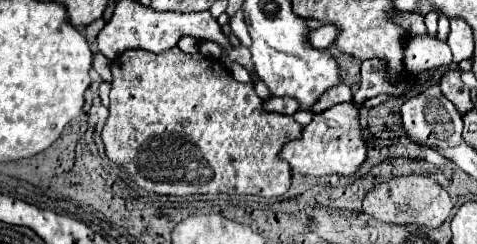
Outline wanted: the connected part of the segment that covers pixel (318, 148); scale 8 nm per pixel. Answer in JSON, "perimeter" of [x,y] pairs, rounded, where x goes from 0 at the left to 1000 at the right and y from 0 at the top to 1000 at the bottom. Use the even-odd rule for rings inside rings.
{"perimeter":[[[727,418],[706,426],[673,467],[660,467],[656,500],[635,525],[635,557],[593,598],[589,648],[610,672],[610,697],[618,713],[740,721],[769,656],[769,582],[757,549],[753,434],[744,418]]]}

